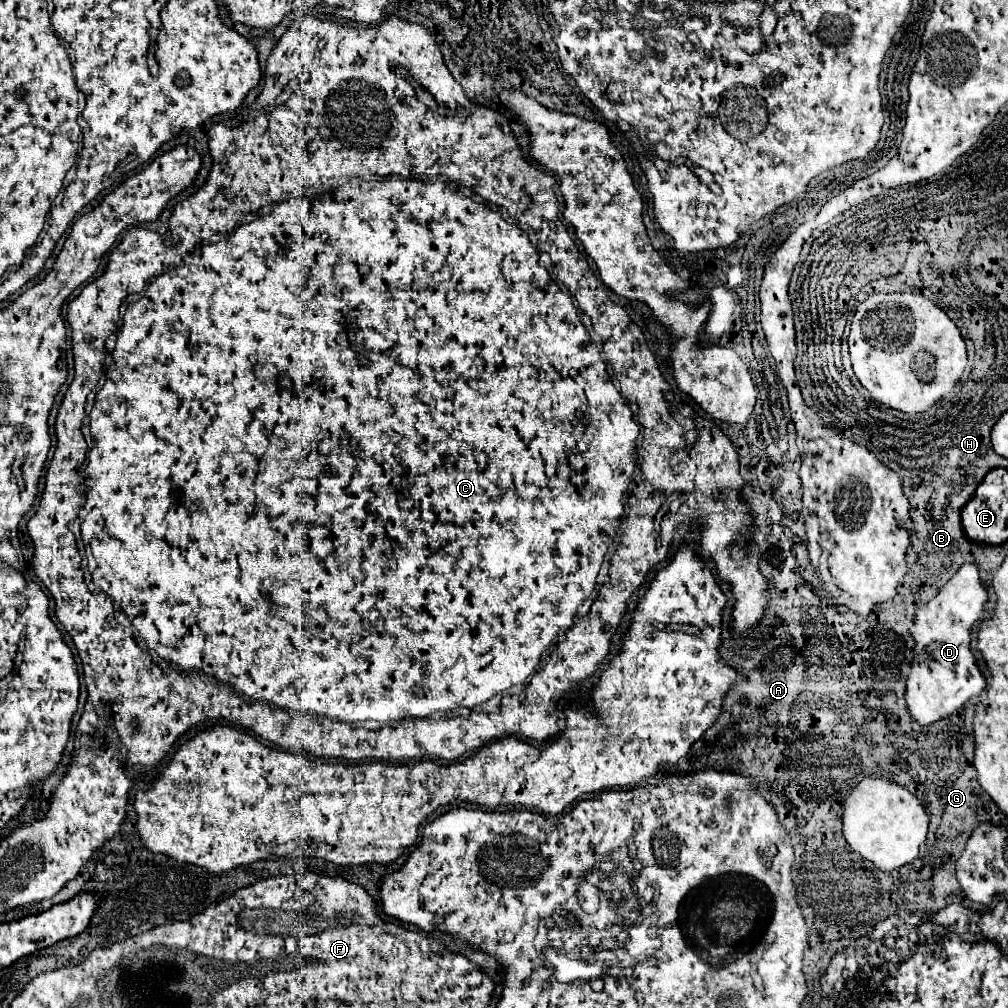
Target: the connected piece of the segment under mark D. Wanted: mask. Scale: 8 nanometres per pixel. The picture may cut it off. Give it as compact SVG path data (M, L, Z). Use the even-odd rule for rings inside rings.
M966 562L940 588L940 592L916 612L914 626L910 630L916 642L916 662L912 664L906 684L906 704L918 724L932 724L948 718L950 714L958 712L970 698L980 696L986 688L986 676L978 668L970 650L972 626L986 612L986 604L988 590L980 582L978 566L976 562Z

